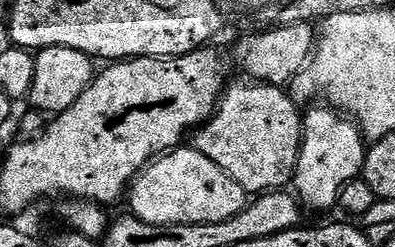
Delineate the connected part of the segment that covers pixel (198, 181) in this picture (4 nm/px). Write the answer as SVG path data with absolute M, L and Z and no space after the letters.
M180 146L154 160L135 177L130 189L130 215L150 224L204 224L205 222L225 222L225 218L233 218L241 214L241 210L249 203L249 194L217 162L209 162L205 154L201 154L194 146Z

